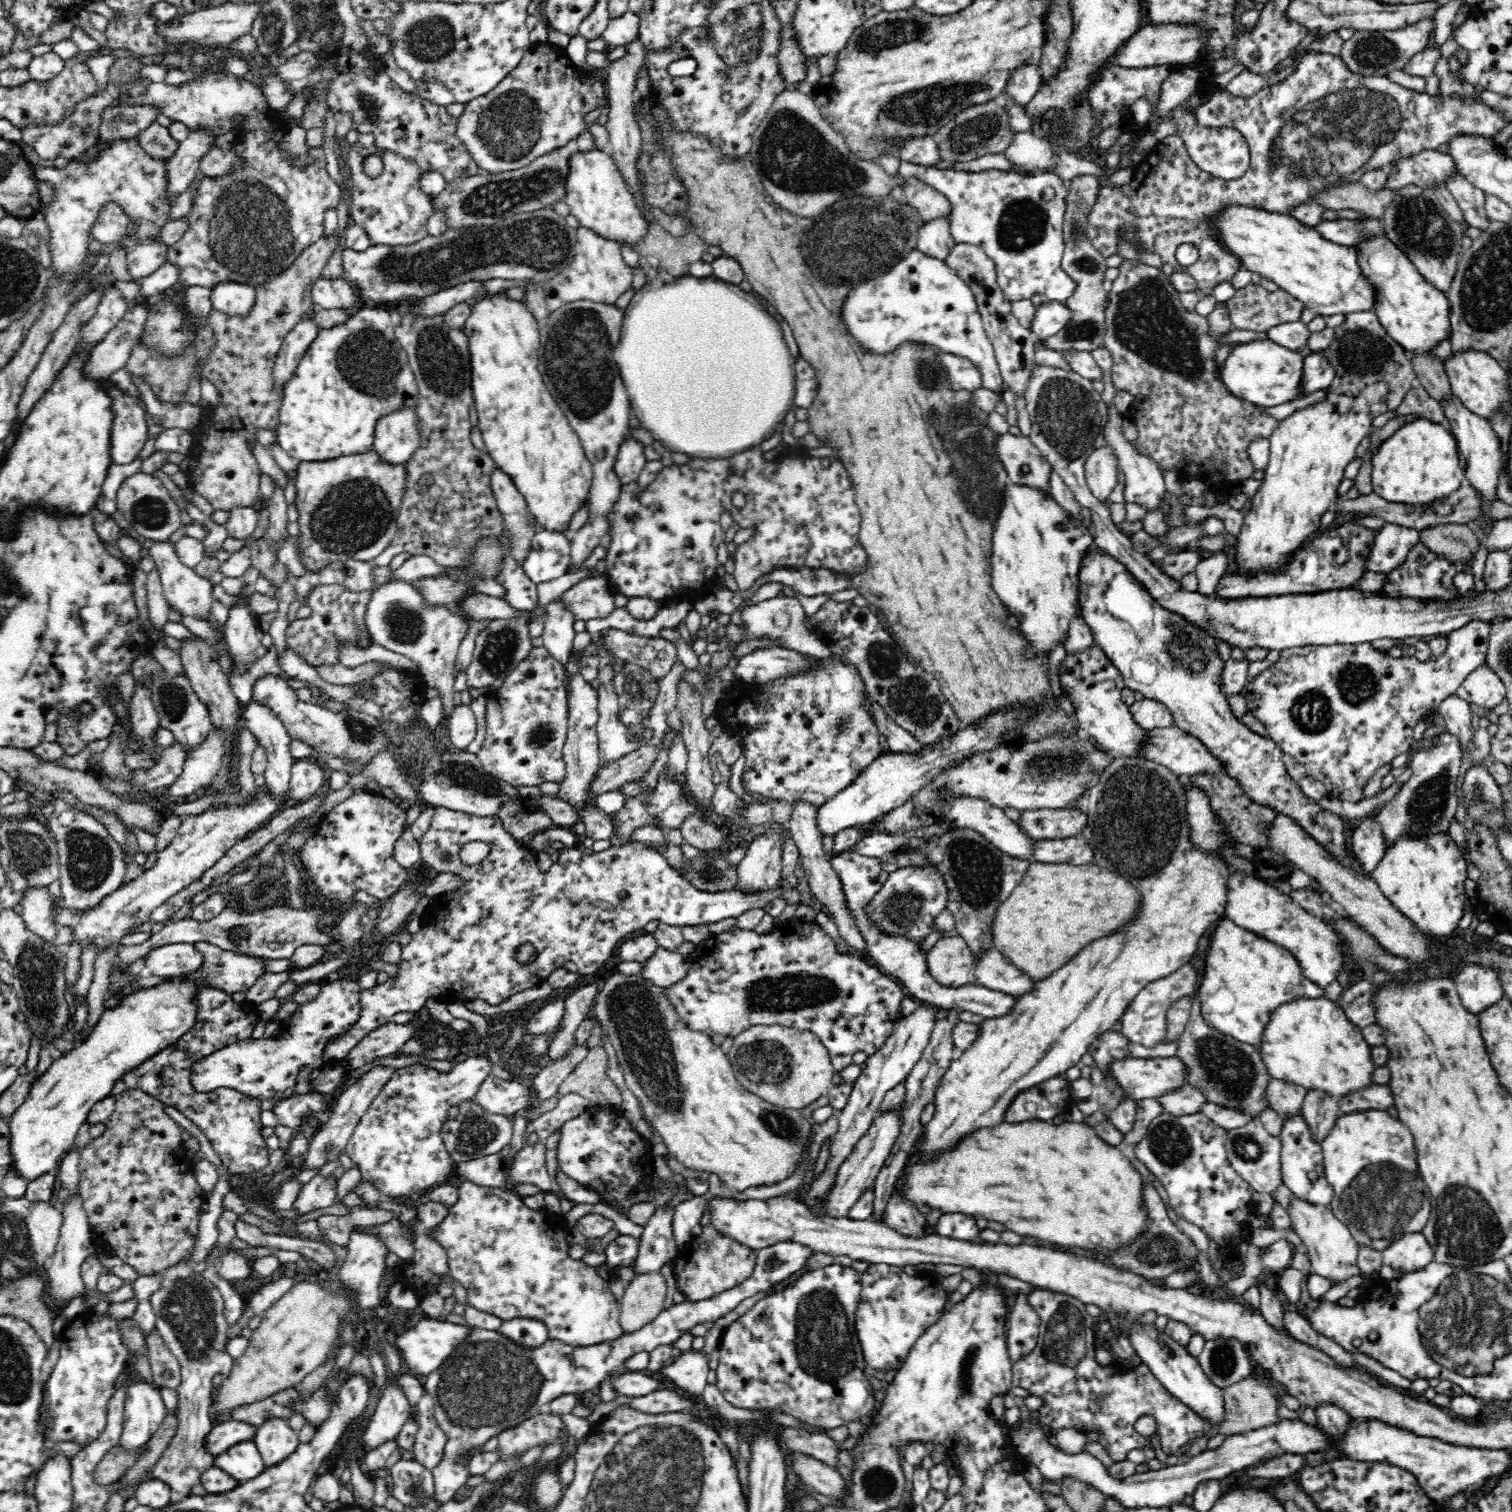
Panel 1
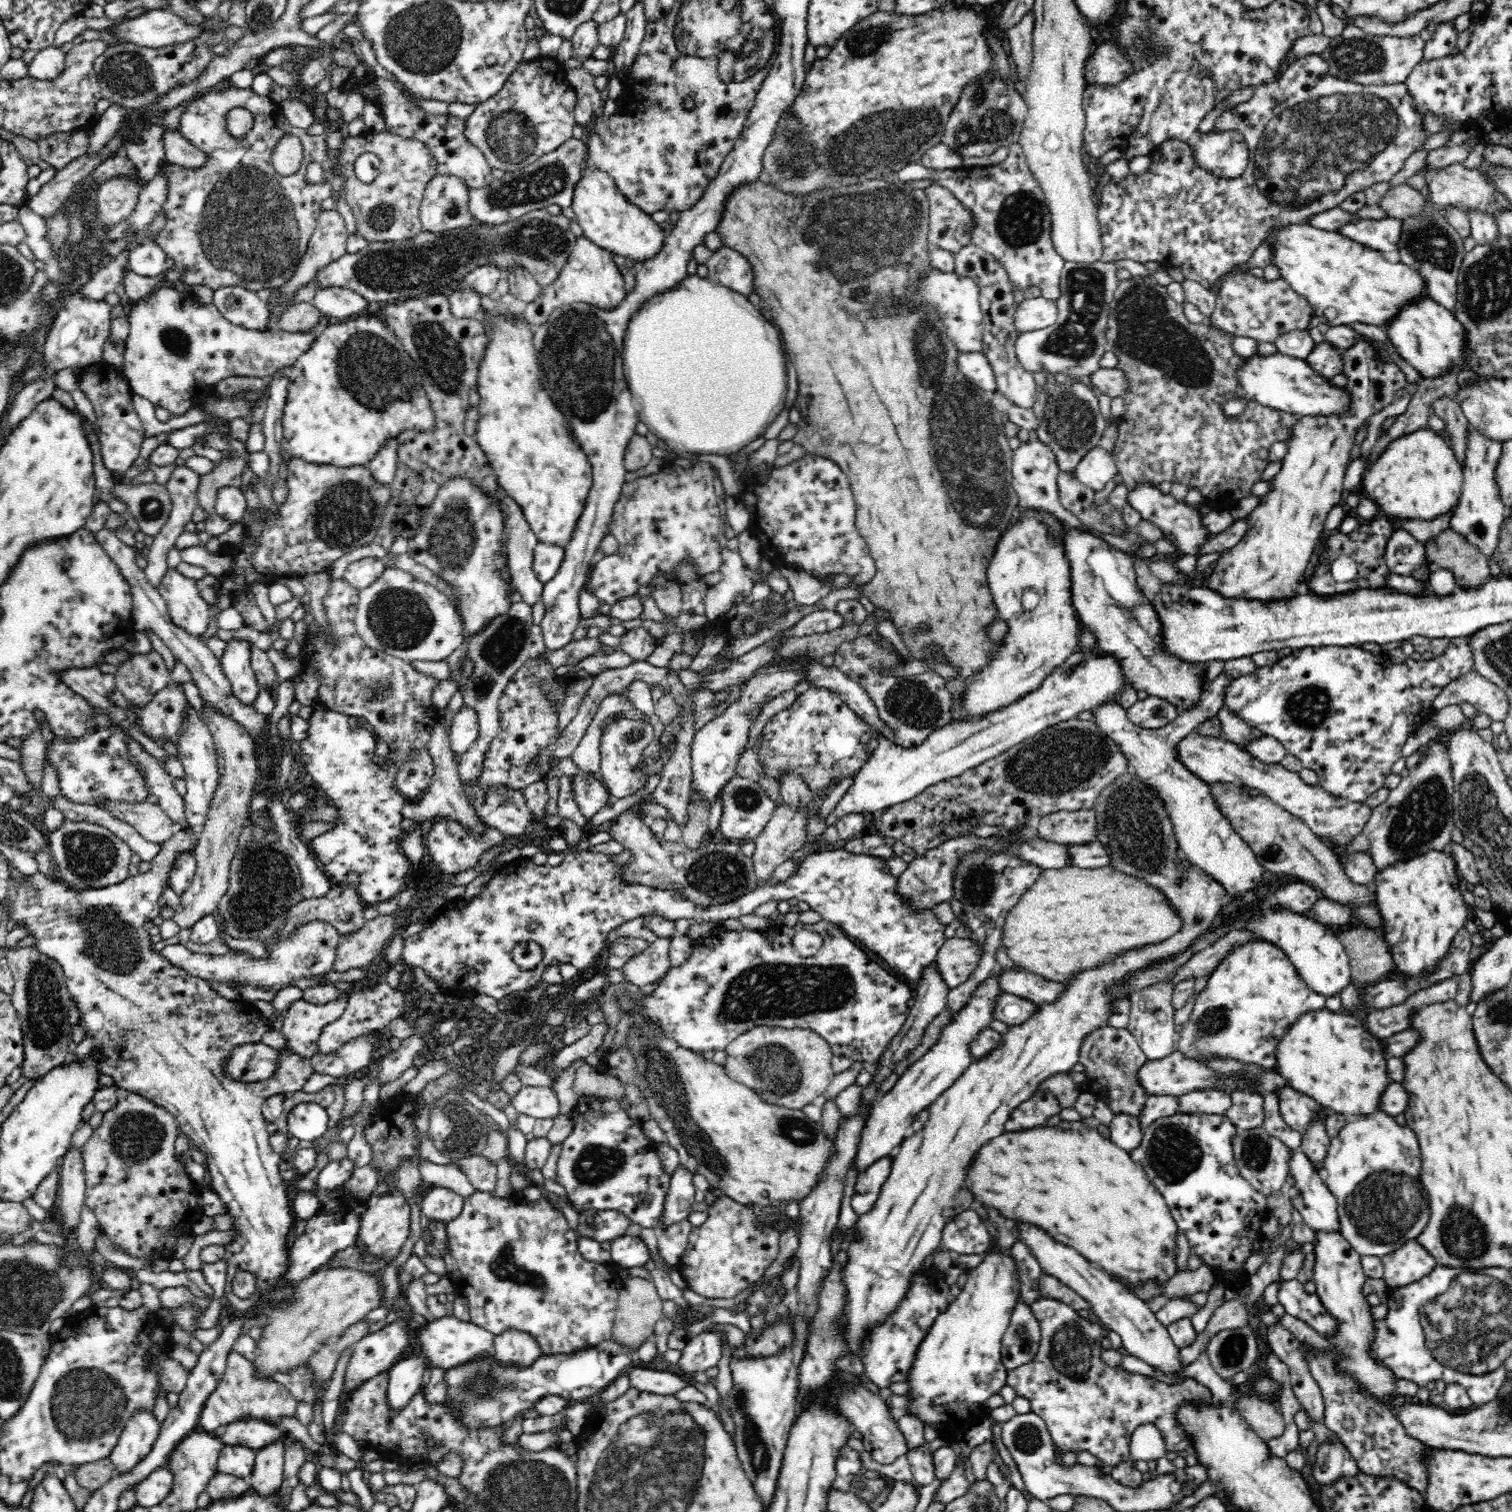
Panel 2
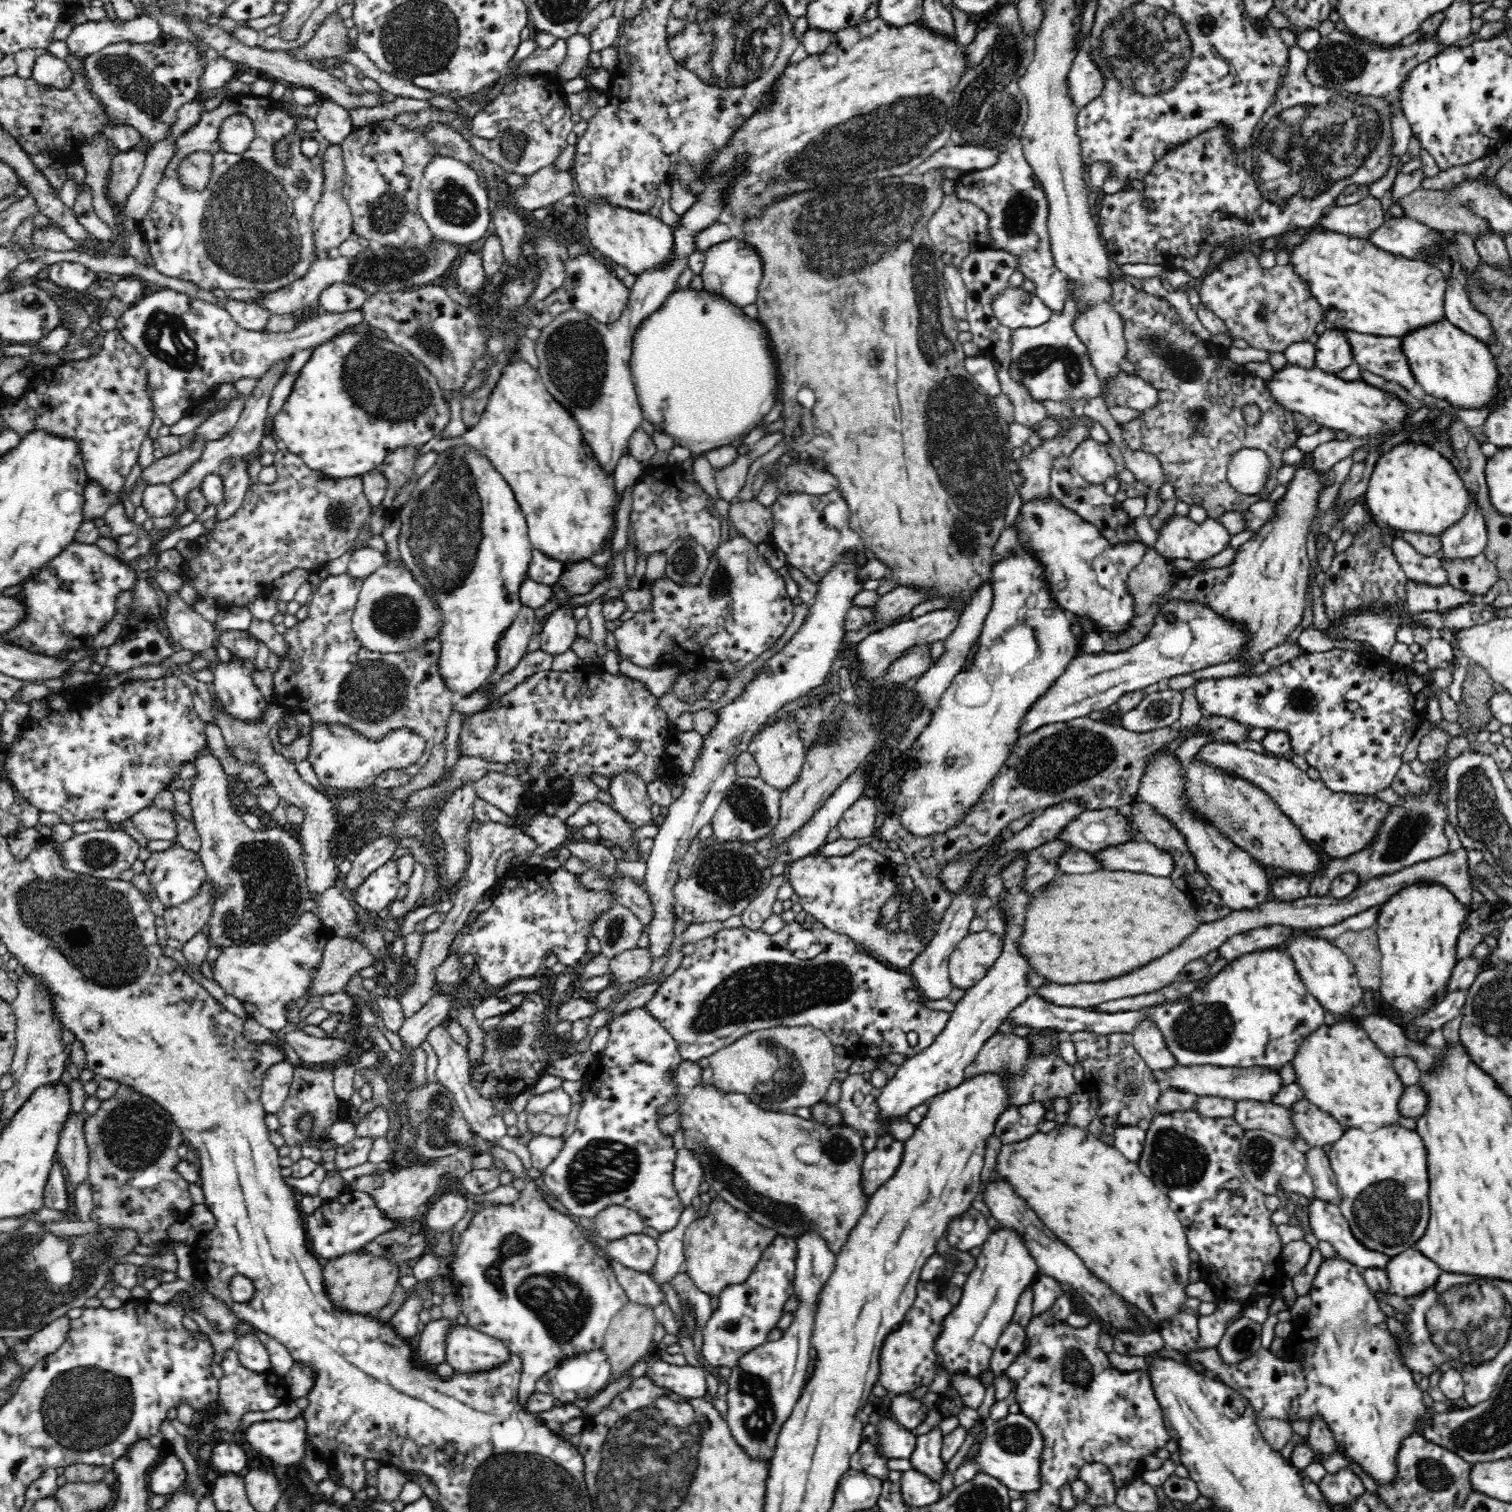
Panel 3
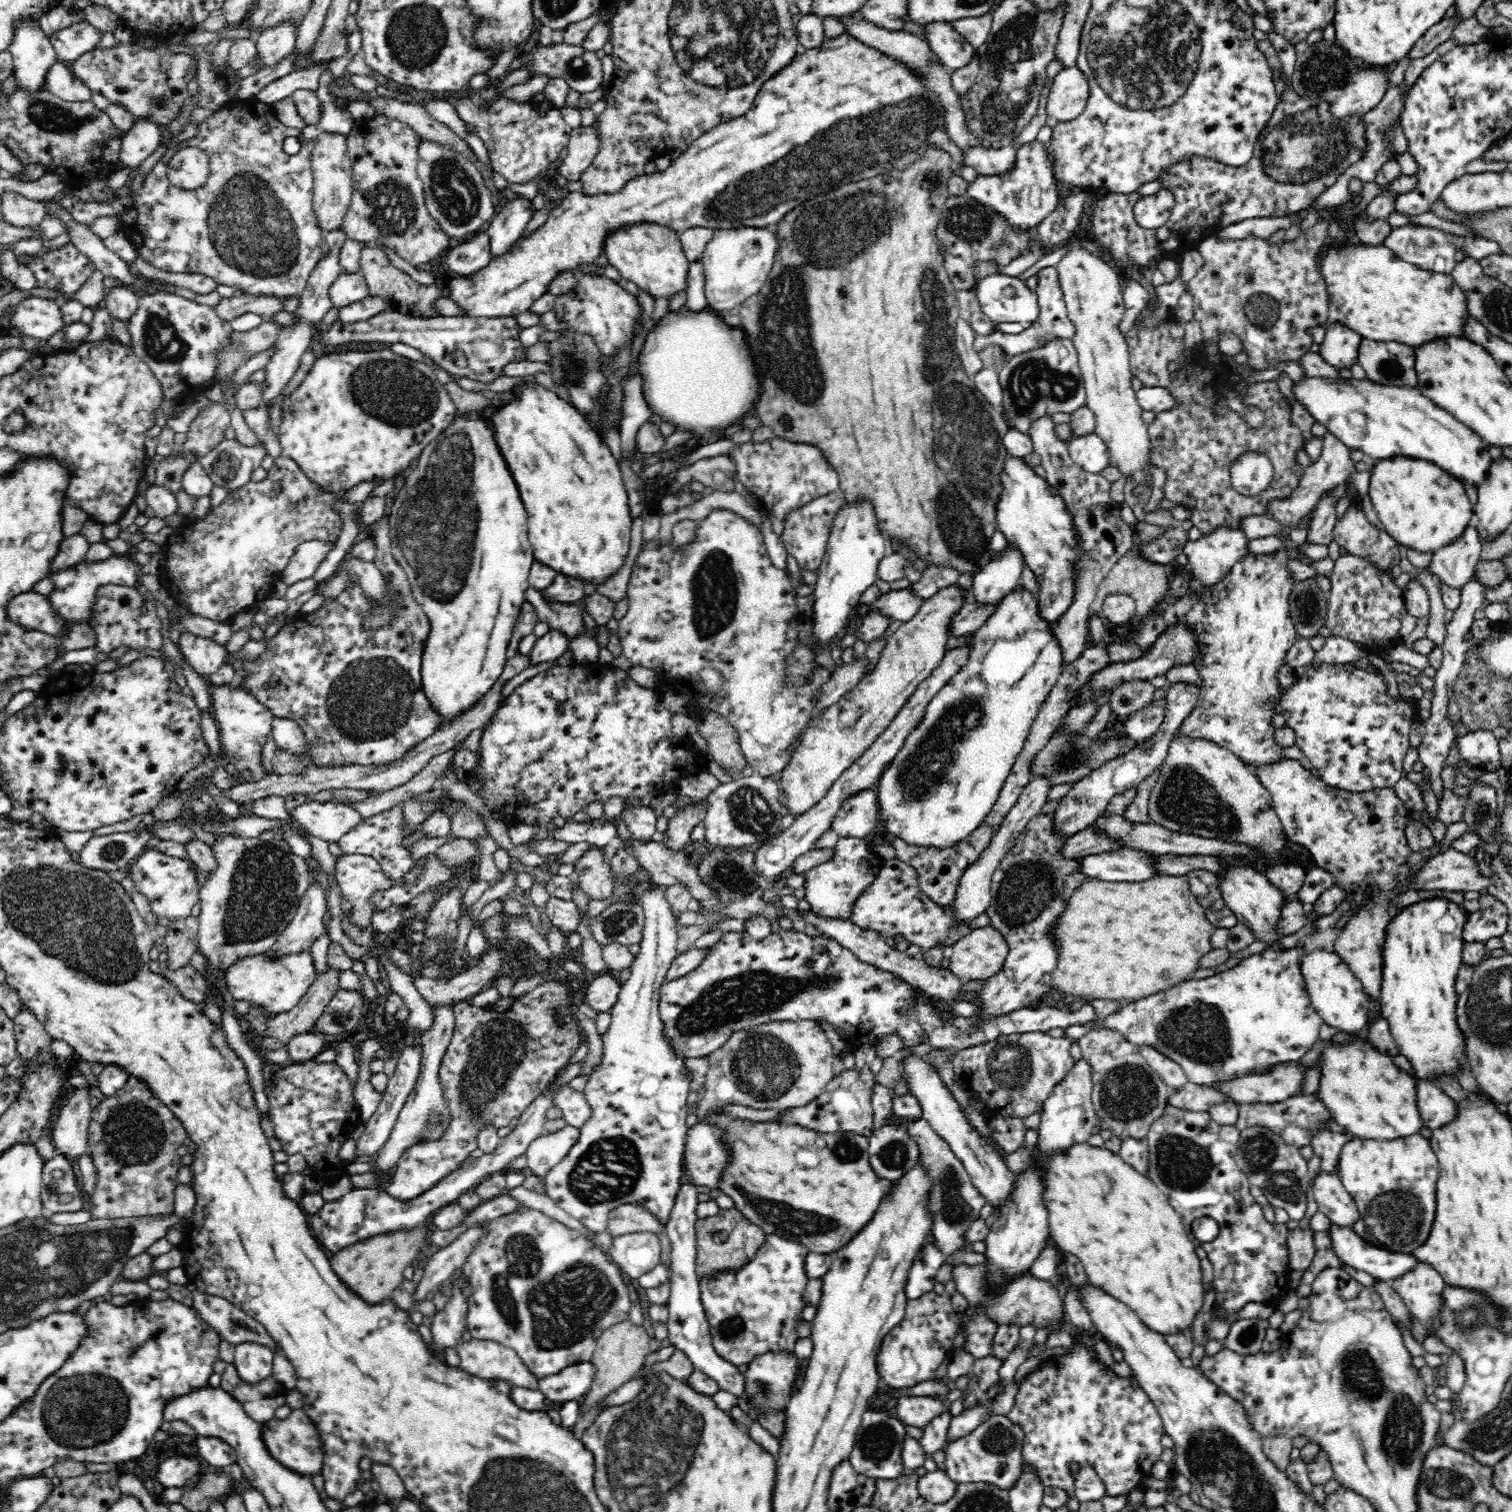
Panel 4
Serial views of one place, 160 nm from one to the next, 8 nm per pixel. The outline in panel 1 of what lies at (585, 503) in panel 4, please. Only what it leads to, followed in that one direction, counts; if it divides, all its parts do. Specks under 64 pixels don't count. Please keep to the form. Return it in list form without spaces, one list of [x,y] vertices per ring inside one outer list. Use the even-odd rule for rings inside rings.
[[[498,291],[496,294],[490,294],[490,296],[484,295],[484,298],[482,297],[482,299],[478,299],[475,304],[471,304],[469,317],[463,324],[463,333],[465,334],[465,338],[467,338],[469,360],[471,361],[471,389],[474,406],[476,406],[476,414],[478,414],[478,428],[481,432],[481,438],[486,444],[487,452],[492,456],[495,465],[502,468],[503,472],[514,480],[516,487],[526,500],[526,507],[528,508],[529,513],[538,517],[540,527],[542,527],[542,529],[552,529],[563,532],[565,522],[570,520],[571,514],[574,514],[574,511],[578,510],[578,507],[583,503],[583,500],[590,494],[591,486],[593,484],[593,466],[587,460],[579,435],[572,429],[564,411],[561,408],[558,408],[558,402],[556,402],[554,395],[547,389],[542,373],[539,371],[539,350],[541,349],[539,324],[540,322],[534,314],[532,314],[532,311],[528,309],[528,306],[526,306],[524,301],[508,298],[506,294],[502,294],[502,292]]]

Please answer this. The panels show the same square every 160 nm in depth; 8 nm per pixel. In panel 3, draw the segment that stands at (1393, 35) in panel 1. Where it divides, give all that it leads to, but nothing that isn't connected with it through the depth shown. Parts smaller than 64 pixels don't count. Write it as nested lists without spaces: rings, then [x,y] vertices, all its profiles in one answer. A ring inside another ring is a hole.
[[[1342,26],[1332,34],[1321,37],[1314,49],[1308,52],[1309,66],[1306,75],[1314,86],[1342,89],[1373,97],[1391,96],[1400,91],[1411,71],[1440,52],[1434,40],[1422,39],[1402,46],[1401,44],[1372,43],[1368,38],[1350,33]]]

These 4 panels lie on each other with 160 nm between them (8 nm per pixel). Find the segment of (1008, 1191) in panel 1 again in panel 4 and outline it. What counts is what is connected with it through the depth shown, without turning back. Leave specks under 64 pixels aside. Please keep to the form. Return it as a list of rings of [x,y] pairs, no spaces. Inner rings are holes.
[[[1088,1141],[1072,1143],[1070,1146],[1064,1147],[1061,1151],[1054,1151],[1049,1155],[1044,1155],[1044,1153],[1040,1151],[1040,1145],[1038,1144],[1034,1144],[1034,1146],[1022,1145],[1018,1150],[1013,1150],[1011,1153],[1006,1154],[1005,1163],[1015,1178],[1022,1177],[1033,1171],[1038,1171],[1038,1173],[1040,1173],[1041,1202],[1044,1204],[1045,1210],[1047,1210],[1048,1213],[1049,1236],[1063,1253],[1073,1254],[1073,1256],[1079,1259],[1087,1274],[1089,1284],[1103,1290],[1106,1294],[1113,1296],[1116,1300],[1129,1306],[1150,1330],[1154,1330],[1157,1333],[1162,1333],[1163,1335],[1168,1333],[1176,1334],[1184,1327],[1192,1325],[1194,1318],[1196,1318],[1196,1314],[1201,1310],[1204,1298],[1201,1281],[1201,1260],[1198,1259],[1198,1255],[1195,1253],[1196,1246],[1194,1246],[1194,1243],[1191,1241],[1191,1237],[1188,1236],[1188,1231],[1184,1228],[1184,1223],[1181,1221],[1180,1214],[1178,1214],[1176,1209],[1169,1203],[1167,1194],[1160,1191],[1155,1182],[1152,1182],[1147,1176],[1136,1171],[1130,1164],[1127,1164],[1119,1153],[1108,1150],[1106,1146],[1092,1146]]]

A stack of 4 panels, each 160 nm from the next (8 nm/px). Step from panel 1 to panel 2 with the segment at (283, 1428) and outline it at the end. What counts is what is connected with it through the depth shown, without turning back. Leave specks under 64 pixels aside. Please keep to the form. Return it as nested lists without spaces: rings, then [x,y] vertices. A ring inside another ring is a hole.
[[[280,1438],[256,1451],[254,1472],[248,1481],[250,1486],[258,1489],[260,1495],[267,1495],[280,1487],[284,1470],[284,1453],[289,1444],[289,1439]]]

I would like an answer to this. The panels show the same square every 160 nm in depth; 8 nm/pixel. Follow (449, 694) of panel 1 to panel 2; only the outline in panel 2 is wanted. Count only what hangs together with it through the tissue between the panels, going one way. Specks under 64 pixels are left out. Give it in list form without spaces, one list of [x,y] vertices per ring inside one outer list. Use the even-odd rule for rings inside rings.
[[[386,567],[368,588],[359,591],[354,624],[366,645],[408,662],[445,662],[462,643],[468,642],[464,617],[448,598],[396,567]],[[438,710],[438,718],[432,725],[430,738],[426,741],[425,747],[427,753],[432,757],[434,765],[434,774],[432,782],[427,788],[427,793],[422,796],[418,803],[411,803],[408,800],[404,802],[402,813],[405,818],[420,823],[446,815],[446,817],[458,819],[458,821],[462,821],[464,825],[472,827],[472,831],[481,833],[484,822],[476,816],[476,813],[468,804],[466,795],[464,794],[462,780],[460,780],[460,775],[458,774],[459,762],[458,759],[456,759],[456,751],[452,749],[452,745],[450,744],[448,735],[450,734],[450,730],[448,730],[448,722],[446,722],[446,720],[448,720],[448,718],[446,718],[444,712]]]

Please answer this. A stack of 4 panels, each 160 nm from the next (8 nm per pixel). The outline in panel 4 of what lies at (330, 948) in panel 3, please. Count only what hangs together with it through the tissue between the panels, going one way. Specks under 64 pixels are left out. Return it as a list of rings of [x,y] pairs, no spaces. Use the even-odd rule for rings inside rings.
[[[326,968],[322,974],[318,974],[314,982],[309,986],[306,994],[300,999],[300,1002],[288,1012],[277,1015],[272,1020],[266,1022],[266,1032],[264,1036],[260,1036],[262,1043],[256,1048],[265,1048],[264,1050],[276,1050],[284,1044],[288,1044],[296,1034],[312,1031],[318,1023],[318,1018],[326,1010],[326,1006],[330,999],[340,990],[340,972],[338,968]]]

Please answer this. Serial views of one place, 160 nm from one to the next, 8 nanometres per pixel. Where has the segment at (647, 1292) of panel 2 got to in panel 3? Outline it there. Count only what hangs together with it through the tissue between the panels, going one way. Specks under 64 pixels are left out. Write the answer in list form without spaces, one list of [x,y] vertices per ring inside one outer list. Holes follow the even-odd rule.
[[[630,1298],[616,1311],[602,1344],[602,1349],[608,1353],[614,1379],[620,1378],[624,1372],[632,1369],[636,1362],[643,1359],[648,1350],[654,1347],[652,1337],[658,1324],[656,1320],[652,1305],[638,1303]]]

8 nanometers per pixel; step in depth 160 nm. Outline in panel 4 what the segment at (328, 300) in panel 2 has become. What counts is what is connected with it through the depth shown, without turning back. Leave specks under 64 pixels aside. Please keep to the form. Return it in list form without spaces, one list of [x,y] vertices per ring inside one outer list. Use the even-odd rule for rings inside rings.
[[[343,272],[329,288],[333,307],[342,308],[369,296],[364,274]]]

